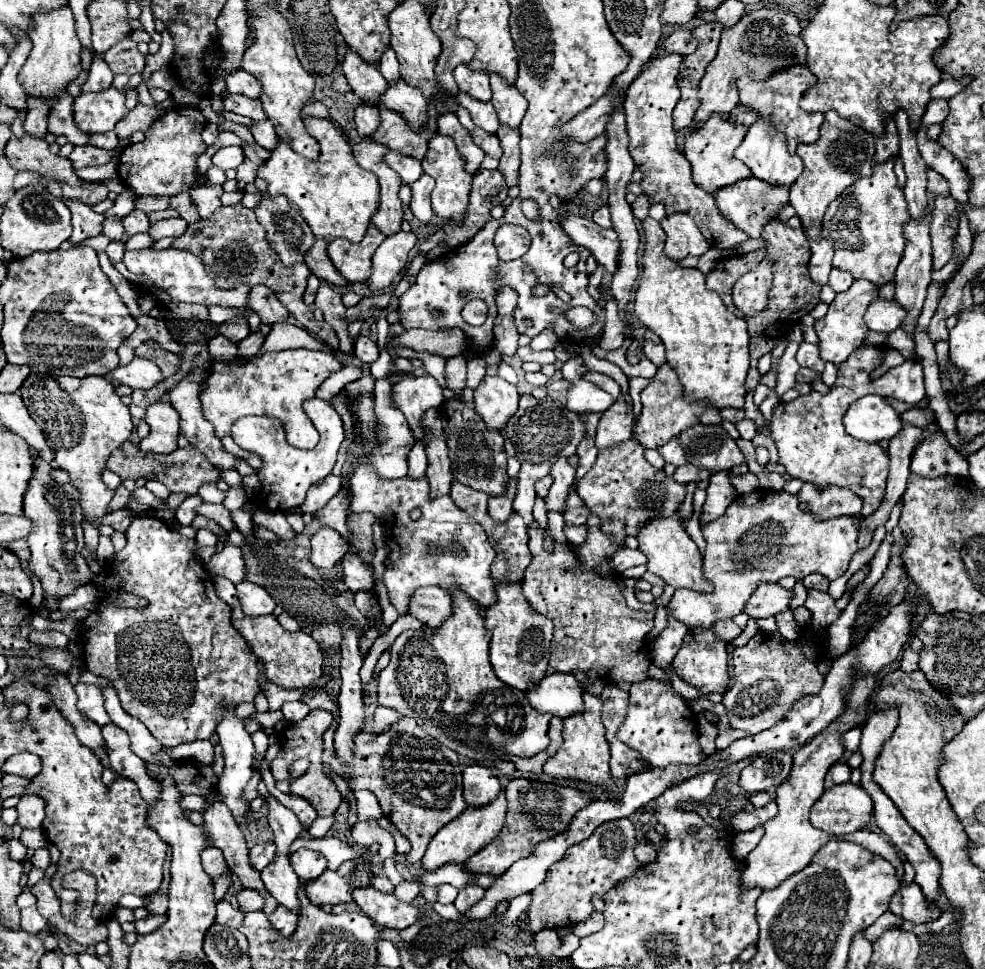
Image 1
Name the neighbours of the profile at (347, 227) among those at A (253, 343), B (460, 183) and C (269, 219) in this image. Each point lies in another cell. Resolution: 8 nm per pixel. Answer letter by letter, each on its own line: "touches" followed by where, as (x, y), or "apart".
A: apart
B: apart
C: touches (295, 209)

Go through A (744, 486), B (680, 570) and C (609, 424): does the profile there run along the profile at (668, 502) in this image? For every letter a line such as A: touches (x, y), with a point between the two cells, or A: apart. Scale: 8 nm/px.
A: apart
B: touches (654, 518)
C: touches (615, 445)

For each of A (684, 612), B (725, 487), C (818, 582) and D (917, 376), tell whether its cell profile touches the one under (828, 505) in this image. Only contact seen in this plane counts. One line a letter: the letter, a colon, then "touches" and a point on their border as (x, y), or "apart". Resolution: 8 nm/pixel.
A: touches (814, 514)
B: apart
C: apart
D: touches (839, 486)

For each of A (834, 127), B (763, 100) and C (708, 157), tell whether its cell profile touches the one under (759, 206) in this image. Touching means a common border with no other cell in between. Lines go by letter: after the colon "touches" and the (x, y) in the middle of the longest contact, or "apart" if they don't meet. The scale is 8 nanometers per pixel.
A: touches (788, 194)
B: apart
C: touches (733, 184)

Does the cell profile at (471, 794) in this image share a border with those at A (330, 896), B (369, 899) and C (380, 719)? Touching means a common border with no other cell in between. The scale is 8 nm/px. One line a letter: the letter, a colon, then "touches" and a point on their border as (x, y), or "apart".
A: apart
B: apart
C: apart

